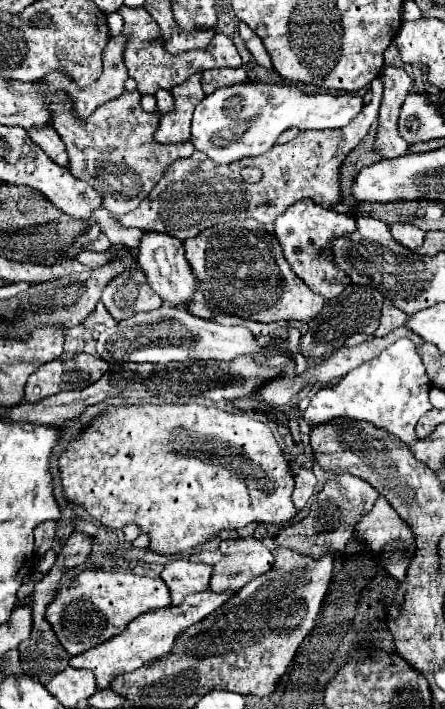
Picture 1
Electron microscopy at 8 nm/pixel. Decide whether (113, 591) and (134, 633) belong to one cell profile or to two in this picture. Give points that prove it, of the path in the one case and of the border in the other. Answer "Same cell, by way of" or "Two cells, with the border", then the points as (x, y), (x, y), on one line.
Two cells, with the border (71, 657), (81, 656), (82, 653), (97, 648), (104, 641), (109, 641), (112, 637), (118, 636), (136, 617), (150, 611), (173, 606)

